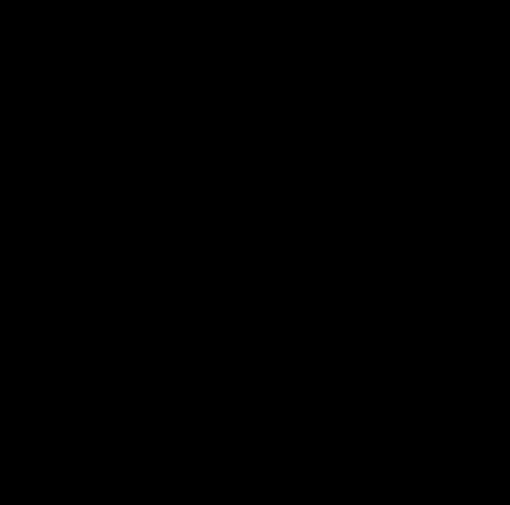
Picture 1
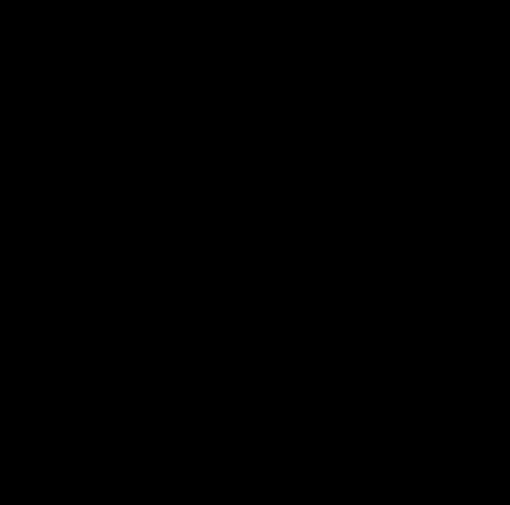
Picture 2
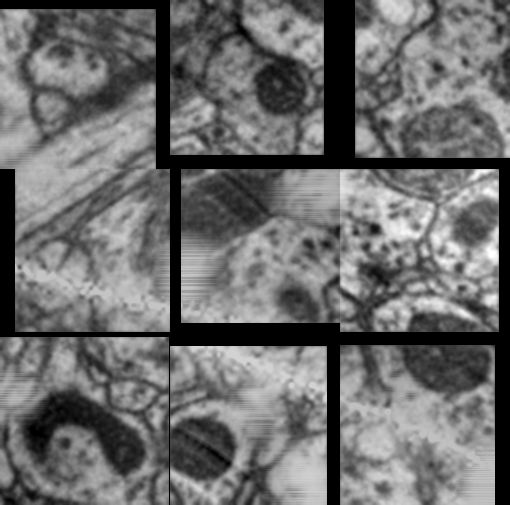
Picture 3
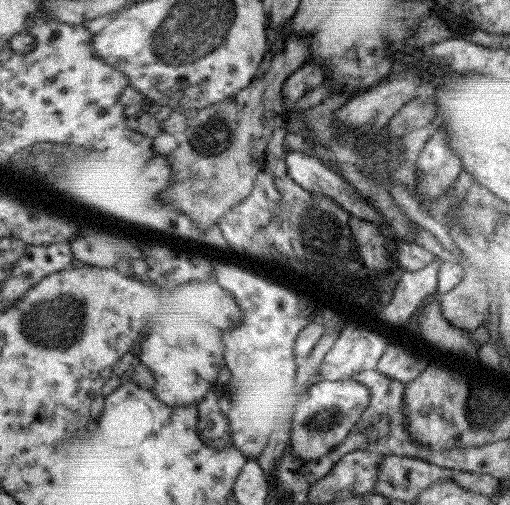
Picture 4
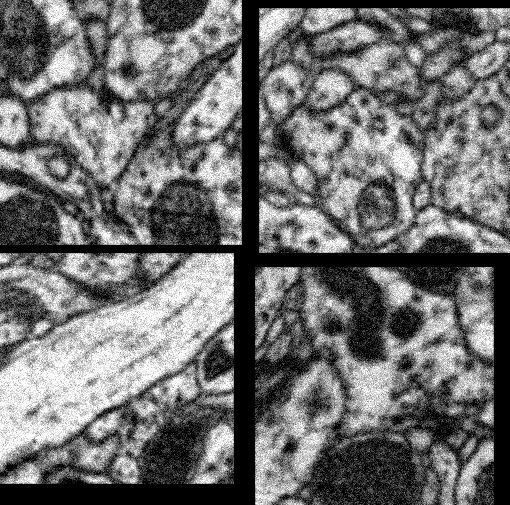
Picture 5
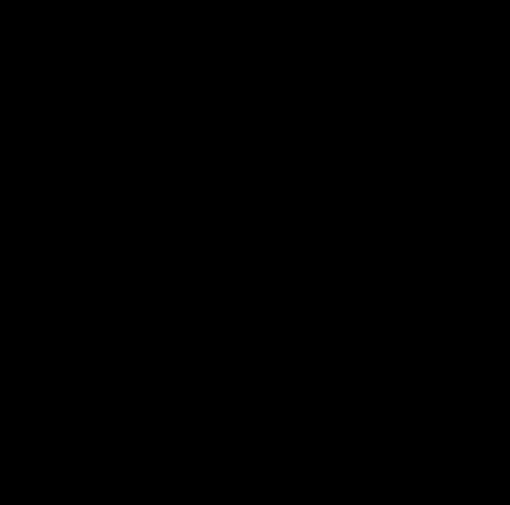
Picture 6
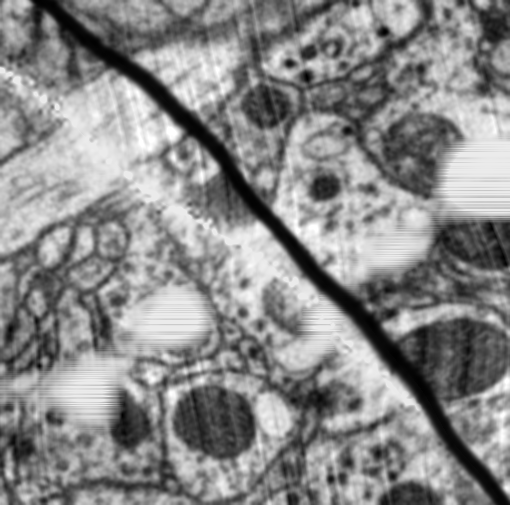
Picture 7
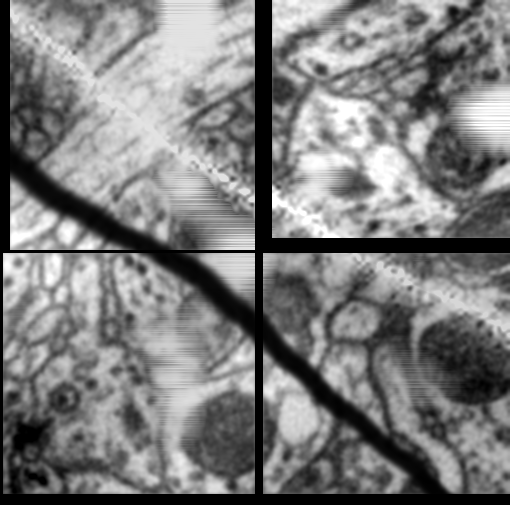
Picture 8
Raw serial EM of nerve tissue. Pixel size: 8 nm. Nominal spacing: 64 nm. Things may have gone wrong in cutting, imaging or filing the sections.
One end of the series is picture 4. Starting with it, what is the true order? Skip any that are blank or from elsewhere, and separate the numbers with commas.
4, 3, 7, 8, 5

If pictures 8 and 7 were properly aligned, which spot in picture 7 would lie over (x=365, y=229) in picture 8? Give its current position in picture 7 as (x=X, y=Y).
(x=343, y=233)

